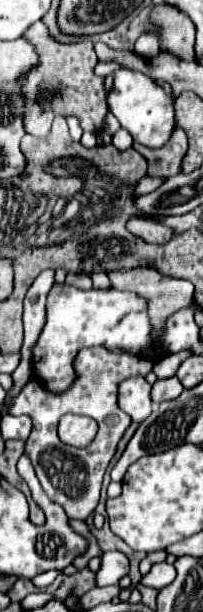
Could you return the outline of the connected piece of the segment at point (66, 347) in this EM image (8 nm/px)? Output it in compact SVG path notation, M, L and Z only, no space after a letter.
M55 283L53 289L49 291L47 297L47 323L37 339L37 347L33 347L33 355L31 355L31 365L33 365L33 375L37 375L39 383L43 385L43 389L51 391L51 393L65 393L65 389L69 389L75 383L75 359L77 353L83 347L95 347L95 345L105 345L107 341L107 331L113 329L127 313L133 311L147 311L147 299L133 293L133 291L119 291L115 287L111 289L79 289L73 285L65 285L65 283Z

